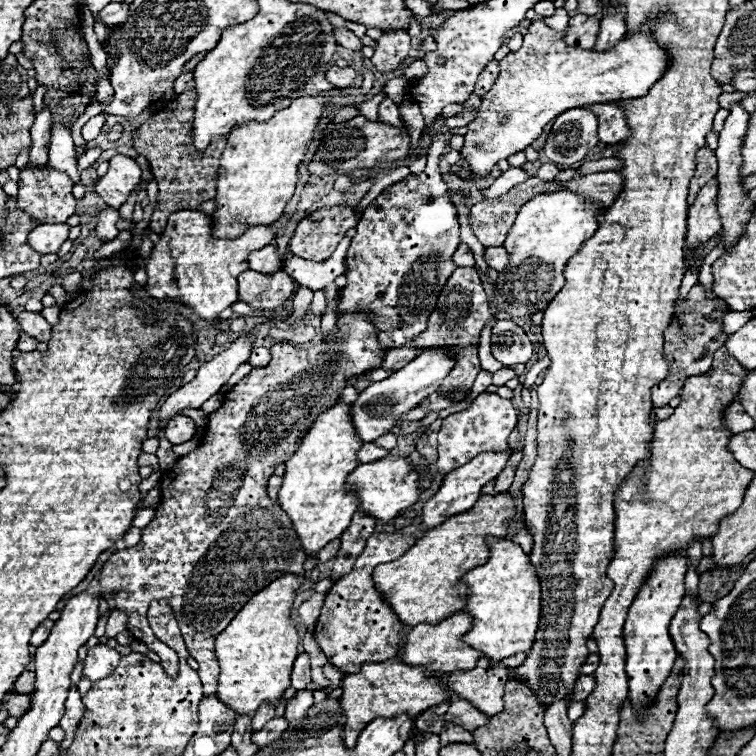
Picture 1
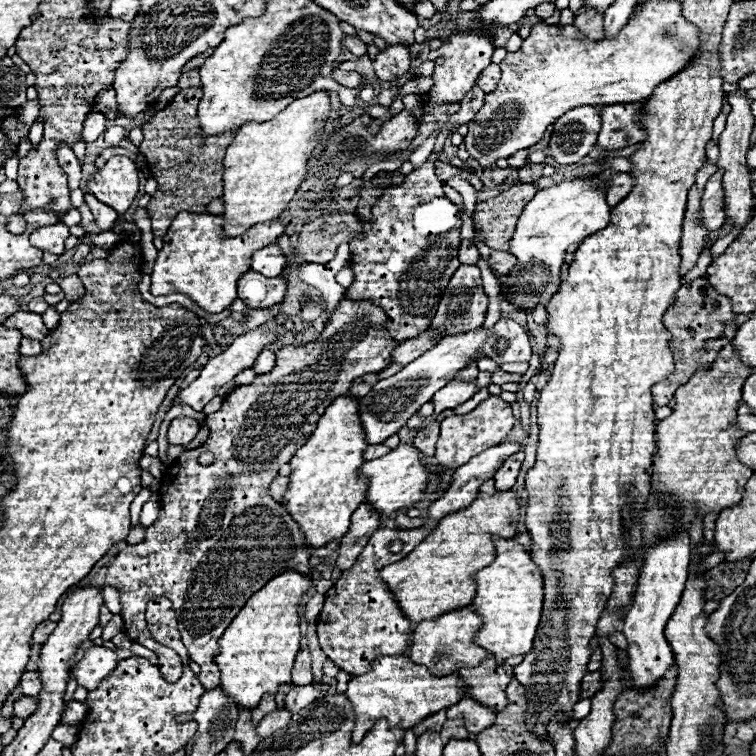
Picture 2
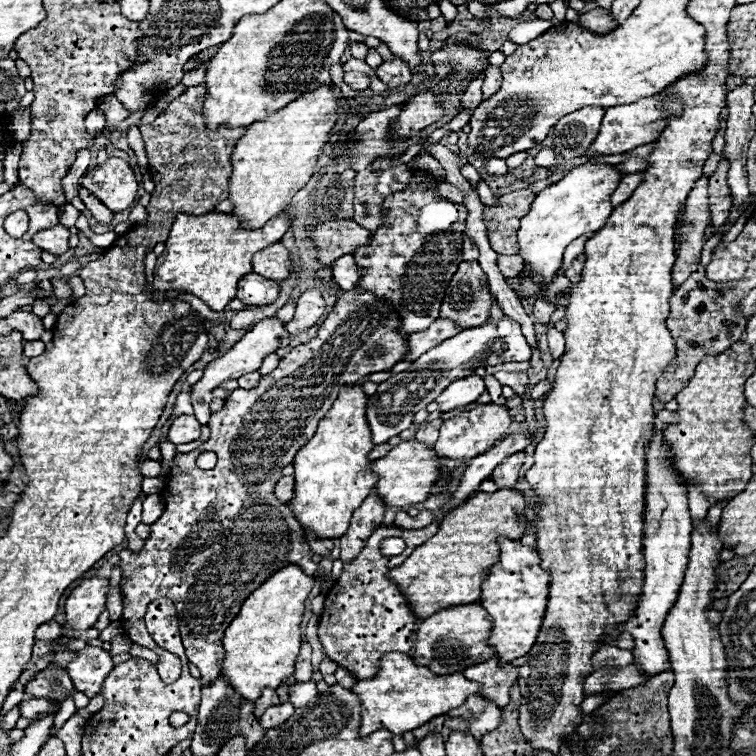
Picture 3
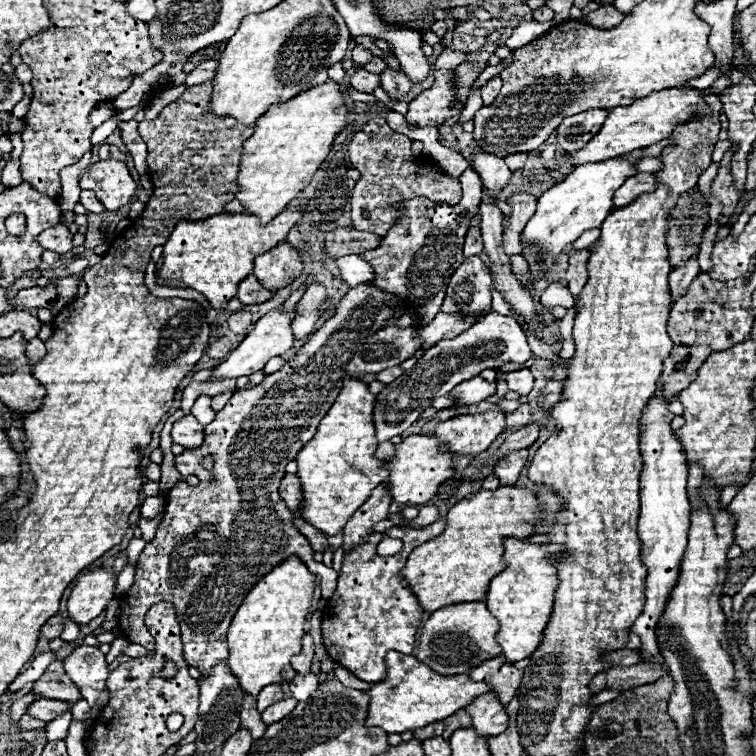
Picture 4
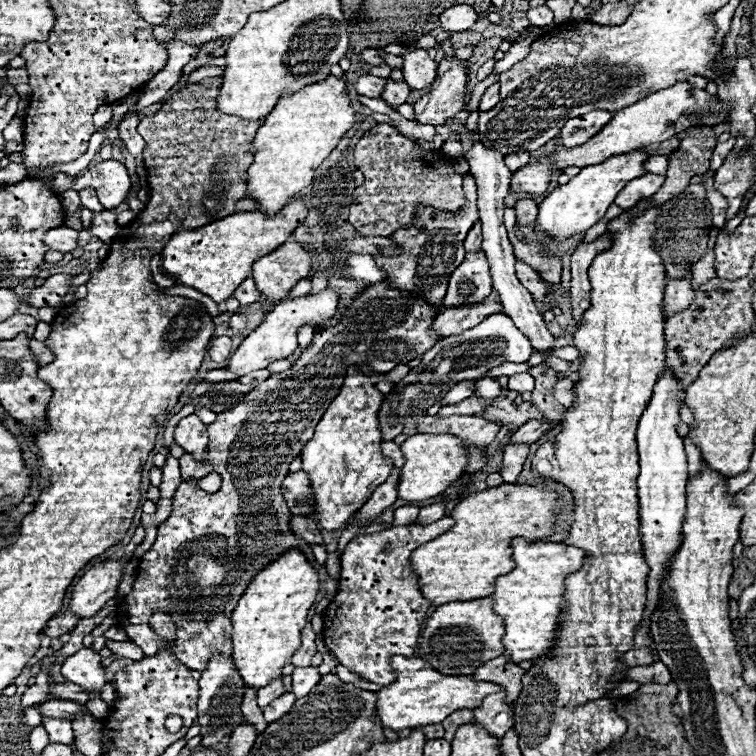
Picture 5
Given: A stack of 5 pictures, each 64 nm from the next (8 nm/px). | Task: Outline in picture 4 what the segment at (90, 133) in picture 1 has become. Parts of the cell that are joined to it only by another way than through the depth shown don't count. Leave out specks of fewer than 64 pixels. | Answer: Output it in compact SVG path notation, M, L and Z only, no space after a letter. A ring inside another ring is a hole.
M100 104L96 110L92 110L92 114L90 114L90 122L92 122L92 126L96 128L96 126L100 126L102 122L106 122L106 120L112 118L112 116L114 116L112 106L110 106L110 104Z

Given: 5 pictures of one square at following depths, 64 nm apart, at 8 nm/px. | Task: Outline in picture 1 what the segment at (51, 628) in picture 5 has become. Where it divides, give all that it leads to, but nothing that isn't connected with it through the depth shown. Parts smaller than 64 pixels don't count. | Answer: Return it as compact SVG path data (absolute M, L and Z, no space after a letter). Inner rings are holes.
M44 620L44 622L34 630L30 644L32 644L32 646L40 646L40 644L44 644L46 638L48 638L48 634L50 634L50 630L52 630L52 626L54 626L52 620Z

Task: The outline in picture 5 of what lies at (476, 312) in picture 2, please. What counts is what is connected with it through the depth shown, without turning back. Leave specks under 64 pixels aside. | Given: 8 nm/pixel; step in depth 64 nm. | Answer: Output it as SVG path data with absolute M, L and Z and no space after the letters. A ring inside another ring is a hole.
M482 250L466 252L464 262L452 272L446 292L446 308L464 306L484 300L492 290L490 264Z

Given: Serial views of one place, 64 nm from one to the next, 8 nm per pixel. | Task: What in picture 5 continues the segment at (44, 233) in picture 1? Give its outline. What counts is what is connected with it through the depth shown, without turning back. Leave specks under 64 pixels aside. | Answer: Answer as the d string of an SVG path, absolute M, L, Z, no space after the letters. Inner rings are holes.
M60 226L60 228L48 230L48 232L44 234L44 242L46 242L46 246L48 246L50 250L72 252L72 250L78 246L78 236L80 236L78 230Z

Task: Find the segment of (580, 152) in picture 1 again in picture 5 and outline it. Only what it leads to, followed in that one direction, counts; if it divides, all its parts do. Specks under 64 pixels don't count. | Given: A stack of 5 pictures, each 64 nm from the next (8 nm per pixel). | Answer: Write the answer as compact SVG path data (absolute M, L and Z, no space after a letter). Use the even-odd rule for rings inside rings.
M594 110L594 112L582 114L574 120L568 120L564 124L564 128L560 130L562 144L566 148L574 148L578 144L584 144L586 140L590 140L590 136L594 136L594 132L598 132L606 126L606 120L610 120L610 116L614 116L614 114L606 112L606 110Z

